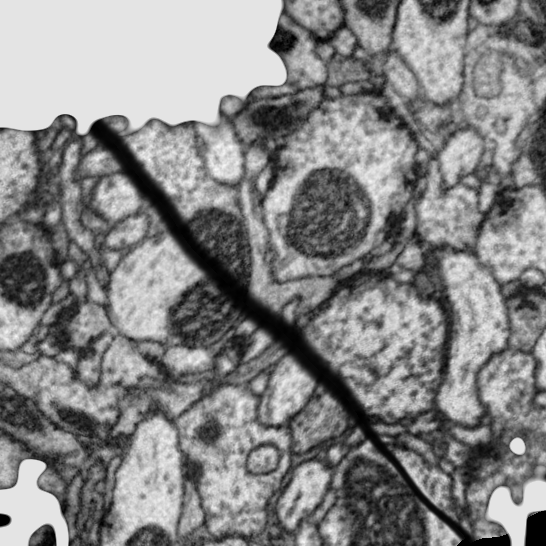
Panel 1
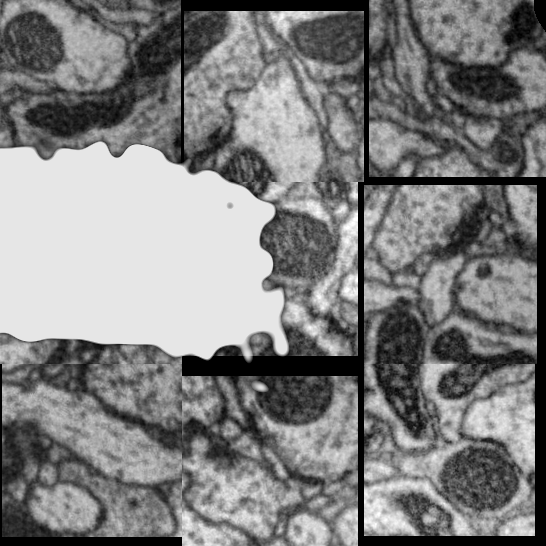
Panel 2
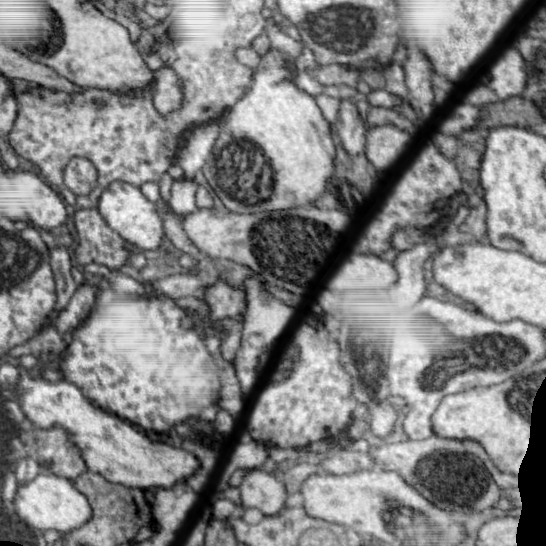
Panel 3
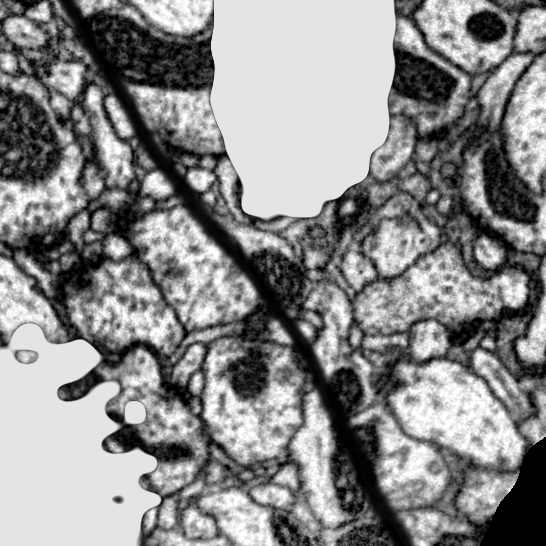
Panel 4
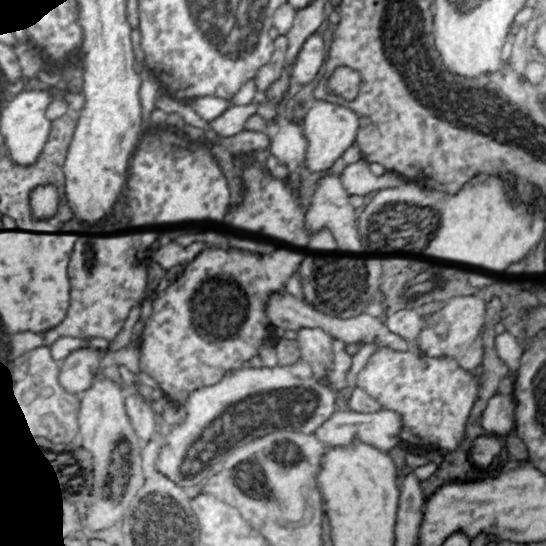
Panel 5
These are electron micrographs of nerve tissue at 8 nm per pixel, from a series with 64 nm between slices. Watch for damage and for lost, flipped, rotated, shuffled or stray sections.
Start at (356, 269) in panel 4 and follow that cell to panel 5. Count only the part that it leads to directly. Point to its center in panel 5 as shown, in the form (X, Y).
(407, 324)

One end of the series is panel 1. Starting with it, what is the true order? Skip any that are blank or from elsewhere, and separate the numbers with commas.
1, 3, 2, 5, 4

